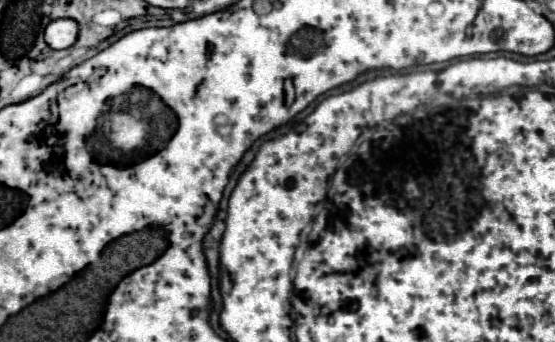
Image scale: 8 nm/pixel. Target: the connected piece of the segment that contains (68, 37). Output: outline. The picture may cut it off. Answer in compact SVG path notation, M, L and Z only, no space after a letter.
M72 19L50 21L44 31L44 39L52 49L72 47L76 43L76 37L78 37L78 23Z

